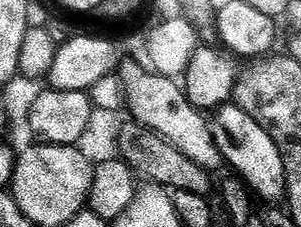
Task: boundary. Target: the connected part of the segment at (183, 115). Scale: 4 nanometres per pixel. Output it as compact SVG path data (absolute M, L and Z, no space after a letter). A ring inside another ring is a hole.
M125 61L119 66L119 77L125 89L125 104L128 113L133 113L130 114L132 121L151 128L151 132L163 136L167 144L179 148L179 152L183 152L187 160L199 164L199 168L216 172L220 166L224 167L226 160L219 152L219 144L215 144L210 119L193 107L182 83L156 72L145 74L146 67L142 66L137 62Z

